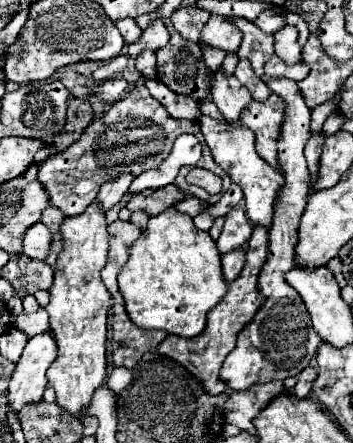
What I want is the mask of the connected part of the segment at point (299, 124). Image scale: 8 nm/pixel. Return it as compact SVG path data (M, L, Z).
M229 17L229 21L243 33L243 41L239 47L239 59L249 59L255 73L269 85L273 93L277 93L287 103L287 113L283 121L281 141L279 141L279 157L281 157L281 171L285 175L285 189L281 189L281 201L277 205L277 217L273 217L273 233L269 233L269 255L267 263L263 265L259 273L259 291L267 297L267 301L261 305L253 321L239 333L237 347L227 355L221 379L235 391L245 391L255 383L269 383L269 381L283 381L287 377L293 377L301 373L309 365L309 361L315 355L317 345L321 343L321 337L315 333L309 313L305 309L305 303L301 301L299 293L287 285L285 273L293 267L295 261L295 245L297 245L297 229L301 213L307 205L309 195L309 169L305 163L303 147L309 139L309 121L311 111L305 105L297 83L289 79L269 79L263 73L265 61L273 55L273 35L263 33L255 23L243 19L243 17Z

